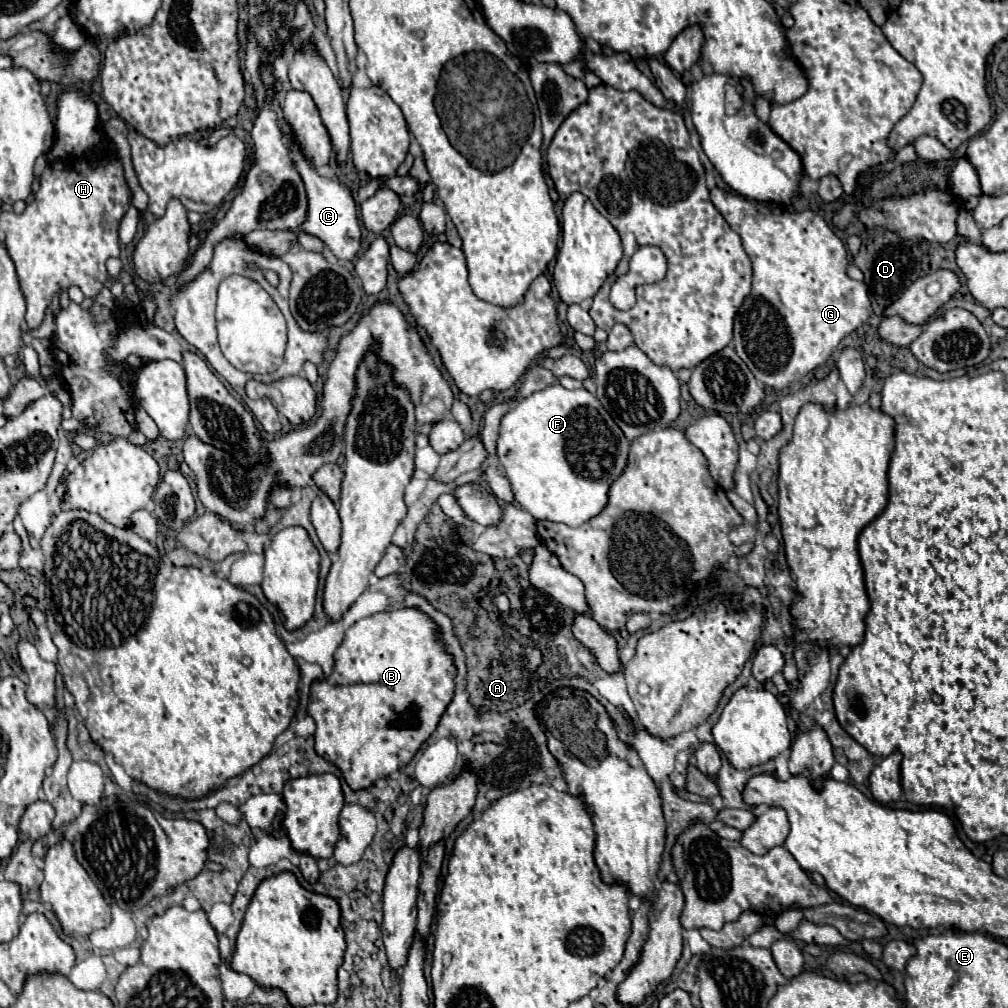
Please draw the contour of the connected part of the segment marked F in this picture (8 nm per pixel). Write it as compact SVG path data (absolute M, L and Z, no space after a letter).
M554 383L524 397L502 417L496 451L506 469L514 499L534 519L558 521L570 527L578 527L584 521L596 517L606 507L608 489L626 467L630 441L592 393L586 389L564 389L560 383Z

